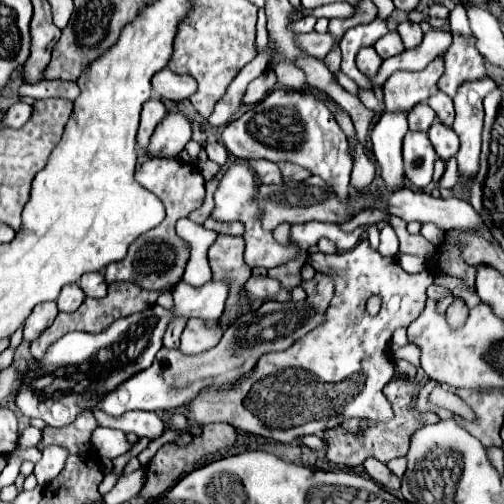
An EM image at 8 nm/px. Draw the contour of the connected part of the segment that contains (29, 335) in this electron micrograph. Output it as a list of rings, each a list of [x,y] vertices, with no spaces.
[[[47,301],[47,303],[39,303],[31,315],[25,321],[23,327],[23,339],[25,341],[35,341],[47,327],[51,327],[51,323],[57,317],[57,303],[55,301]]]

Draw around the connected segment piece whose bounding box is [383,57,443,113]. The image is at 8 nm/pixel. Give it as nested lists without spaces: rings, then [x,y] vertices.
[[[437,57],[427,65],[427,69],[417,73],[397,71],[383,85],[385,93],[385,111],[387,113],[409,113],[417,103],[423,103],[431,97],[431,91],[439,77],[443,75],[443,59]]]

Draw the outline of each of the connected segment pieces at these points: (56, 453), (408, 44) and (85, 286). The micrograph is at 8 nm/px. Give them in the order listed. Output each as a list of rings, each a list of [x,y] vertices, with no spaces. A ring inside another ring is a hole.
[[[45,447],[41,461],[35,465],[35,471],[33,471],[37,477],[37,483],[39,485],[51,483],[51,479],[55,479],[63,471],[65,461],[67,461],[67,449],[65,447],[57,447],[57,449]]]
[[[403,21],[399,27],[397,27],[401,39],[403,39],[403,45],[405,49],[415,49],[421,39],[423,39],[423,31],[419,27],[419,23],[411,23],[411,21]]]
[[[85,273],[79,281],[79,287],[83,289],[85,297],[95,297],[101,299],[107,295],[107,283],[101,273]]]

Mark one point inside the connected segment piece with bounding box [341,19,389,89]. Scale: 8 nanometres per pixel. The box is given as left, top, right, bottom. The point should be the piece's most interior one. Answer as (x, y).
(361, 36)

